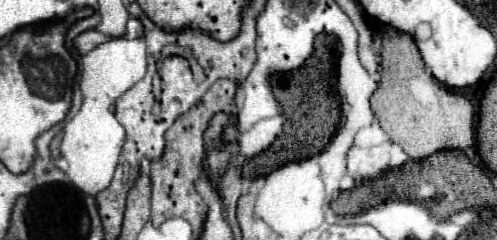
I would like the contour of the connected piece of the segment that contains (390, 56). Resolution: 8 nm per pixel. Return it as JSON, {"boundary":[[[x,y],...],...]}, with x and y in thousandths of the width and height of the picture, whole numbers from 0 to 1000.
{"boundary":[[[797,142],[769,175],[769,267],[765,267],[765,350],[748,392],[748,467],[765,508],[765,533],[813,617],[829,667],[861,658],[885,625],[938,625],[954,608],[954,442],[934,400],[905,392],[873,342],[869,300],[853,275],[853,250],[833,183],[833,158],[821,142]]]}

